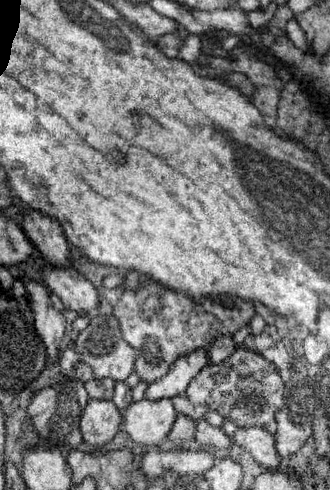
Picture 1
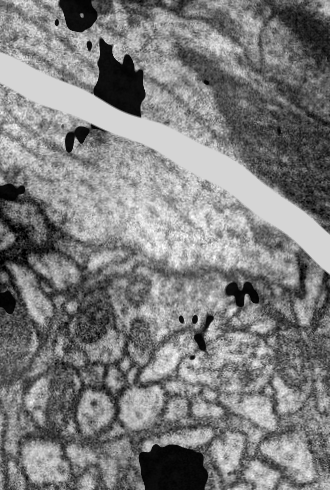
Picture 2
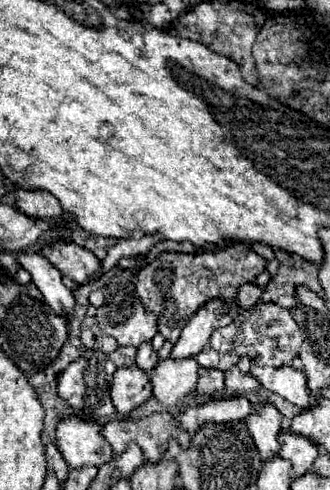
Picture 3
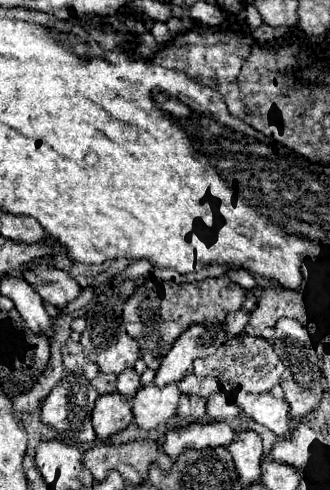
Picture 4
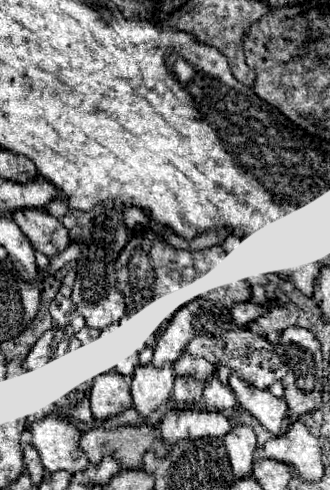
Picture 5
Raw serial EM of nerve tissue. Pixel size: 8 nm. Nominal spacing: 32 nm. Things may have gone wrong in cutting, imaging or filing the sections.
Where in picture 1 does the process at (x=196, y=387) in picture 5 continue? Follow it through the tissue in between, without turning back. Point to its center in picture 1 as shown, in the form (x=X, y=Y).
(x=184, y=430)

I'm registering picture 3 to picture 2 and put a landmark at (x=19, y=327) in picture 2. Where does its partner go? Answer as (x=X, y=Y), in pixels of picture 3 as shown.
(x=45, y=324)

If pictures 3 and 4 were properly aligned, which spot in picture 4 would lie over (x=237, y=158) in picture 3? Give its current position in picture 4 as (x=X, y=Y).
(x=222, y=188)

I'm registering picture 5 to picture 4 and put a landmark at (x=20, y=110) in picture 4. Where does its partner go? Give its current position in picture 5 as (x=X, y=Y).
(x=29, y=55)

